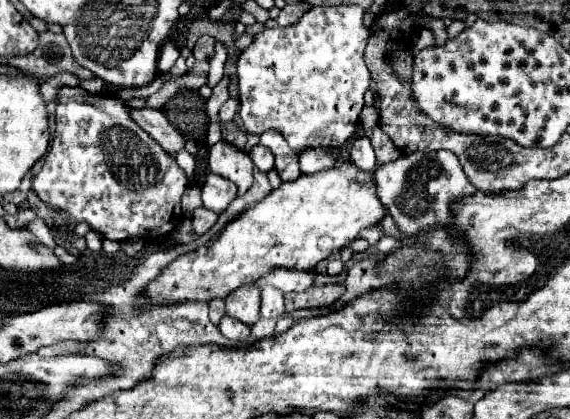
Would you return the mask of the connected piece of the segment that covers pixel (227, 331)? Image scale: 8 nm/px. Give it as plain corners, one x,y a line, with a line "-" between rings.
223,315
221,323
219,323
219,331
227,337
227,339
233,339
233,341
245,341
249,337
249,325
229,317
229,315

